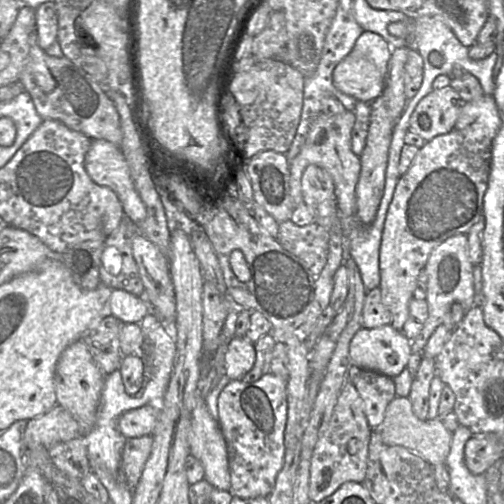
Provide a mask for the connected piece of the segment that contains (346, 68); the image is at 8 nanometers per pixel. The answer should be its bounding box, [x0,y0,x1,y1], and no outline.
[333,31,392,103]

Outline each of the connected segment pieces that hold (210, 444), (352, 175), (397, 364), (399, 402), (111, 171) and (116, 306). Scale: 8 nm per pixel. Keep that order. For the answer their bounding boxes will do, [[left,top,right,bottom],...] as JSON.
[[188,392,230,491],[289,110,361,216],[349,324,411,378],[379,396,452,466],[84,140,146,227],[108,290,150,323]]

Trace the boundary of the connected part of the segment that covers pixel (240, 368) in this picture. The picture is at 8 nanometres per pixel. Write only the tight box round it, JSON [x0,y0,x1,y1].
[225,337,256,380]

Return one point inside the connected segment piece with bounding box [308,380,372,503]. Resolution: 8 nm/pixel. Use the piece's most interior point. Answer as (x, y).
(340, 455)

